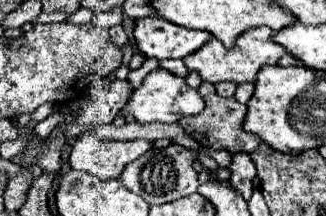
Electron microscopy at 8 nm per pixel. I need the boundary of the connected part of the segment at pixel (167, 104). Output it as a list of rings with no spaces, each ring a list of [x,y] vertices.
[[[155,69],[145,77],[143,85],[131,95],[123,113],[131,113],[135,117],[135,121],[139,121],[139,123],[153,123],[153,121],[177,123],[181,117],[197,115],[199,111],[203,111],[203,107],[205,107],[205,103],[203,103],[201,95],[195,89],[191,89],[185,83],[185,79],[175,77],[167,69]]]

